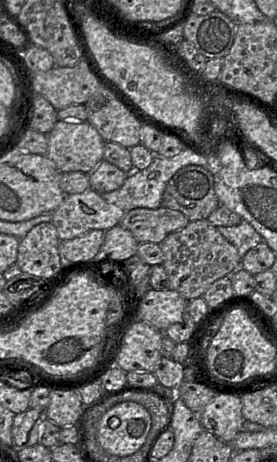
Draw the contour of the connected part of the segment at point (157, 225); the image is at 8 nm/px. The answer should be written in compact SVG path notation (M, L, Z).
M159 207L135 208L127 211L120 224L132 233L138 243L159 244L170 233L184 228L189 222L182 212Z

